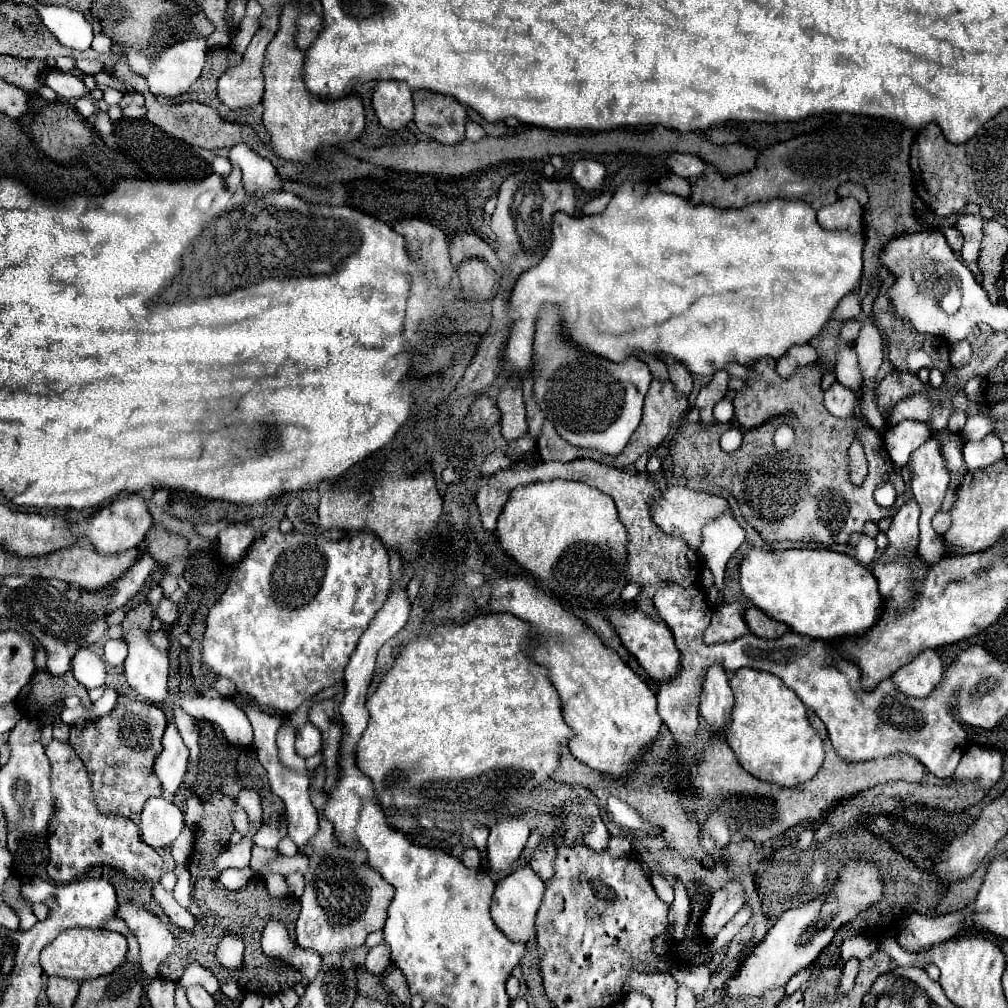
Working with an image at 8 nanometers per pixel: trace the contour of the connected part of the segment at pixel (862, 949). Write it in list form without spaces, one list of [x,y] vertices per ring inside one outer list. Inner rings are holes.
[[[863,935],[853,937],[853,940],[845,940],[841,944],[841,962],[849,960],[849,958],[857,958],[862,960],[874,953],[878,948],[878,941],[872,936],[865,938]]]

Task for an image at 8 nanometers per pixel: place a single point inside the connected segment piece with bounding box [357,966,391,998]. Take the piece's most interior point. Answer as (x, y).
(367, 983)

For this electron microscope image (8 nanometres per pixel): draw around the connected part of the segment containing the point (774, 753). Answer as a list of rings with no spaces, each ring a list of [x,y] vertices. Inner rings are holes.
[[[739,668],[735,676],[729,680],[729,684],[735,694],[735,706],[731,712],[731,720],[725,726],[725,740],[739,758],[739,764],[755,778],[779,786],[797,786],[801,782],[811,780],[821,768],[825,752],[823,752],[823,740],[819,732],[807,722],[807,708],[797,698],[797,694],[783,682],[779,682],[777,676],[753,668]]]

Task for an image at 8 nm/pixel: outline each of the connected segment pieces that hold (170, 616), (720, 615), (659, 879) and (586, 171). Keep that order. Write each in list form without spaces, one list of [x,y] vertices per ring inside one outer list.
[[[161,598],[159,606],[157,606],[157,618],[167,626],[175,624],[177,622],[177,604],[173,604],[169,598]]]
[[[739,602],[723,604],[713,612],[709,628],[703,632],[703,642],[707,644],[721,644],[731,642],[745,636],[749,628],[743,620],[743,608]]]
[[[653,872],[650,875],[650,882],[661,900],[665,900],[667,904],[673,902],[673,886],[669,884],[669,880],[665,876]]]
[[[577,160],[575,166],[573,166],[573,178],[575,182],[587,190],[587,192],[597,192],[603,188],[605,184],[605,176],[607,176],[607,170],[603,164],[595,162],[595,160]]]

